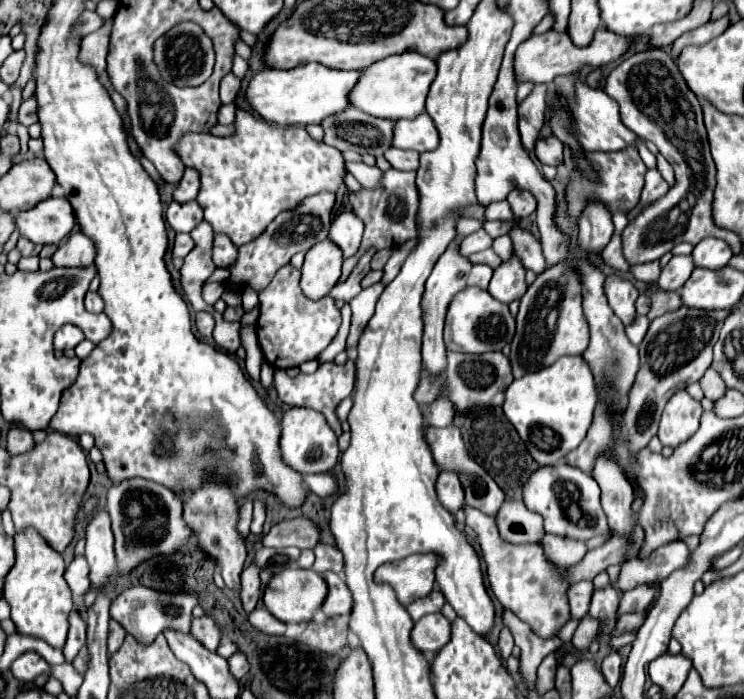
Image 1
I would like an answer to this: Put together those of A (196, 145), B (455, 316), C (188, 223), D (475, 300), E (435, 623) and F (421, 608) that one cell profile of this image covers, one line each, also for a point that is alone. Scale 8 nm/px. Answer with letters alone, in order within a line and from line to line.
A
B D
C
E
F

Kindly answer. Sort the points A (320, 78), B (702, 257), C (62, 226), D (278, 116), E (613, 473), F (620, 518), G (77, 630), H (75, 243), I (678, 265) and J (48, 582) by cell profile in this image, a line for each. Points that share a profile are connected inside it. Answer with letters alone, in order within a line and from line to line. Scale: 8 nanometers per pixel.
A D
B
C
E F
G
H
I
J

